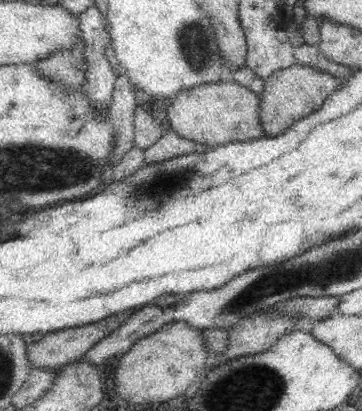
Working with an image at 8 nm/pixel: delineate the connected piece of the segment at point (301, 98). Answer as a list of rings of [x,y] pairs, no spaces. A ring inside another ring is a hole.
[[[295,64],[285,70],[280,70],[265,80],[265,90],[261,97],[259,117],[266,137],[282,135],[295,122],[315,114],[324,102],[344,83],[332,74],[321,72],[314,67]]]

